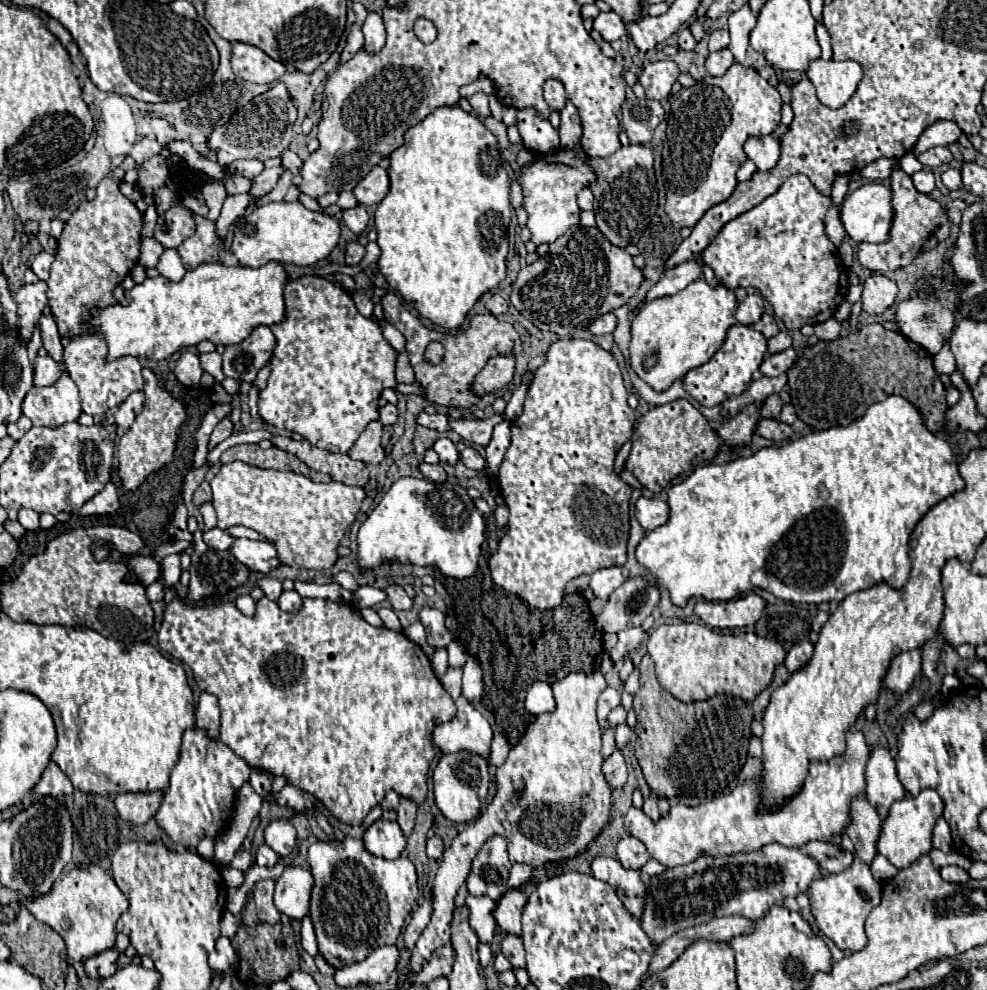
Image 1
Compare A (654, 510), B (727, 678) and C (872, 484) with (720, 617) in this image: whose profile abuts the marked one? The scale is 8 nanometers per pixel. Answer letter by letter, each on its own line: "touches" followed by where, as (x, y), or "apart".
A: apart
B: touches (728, 629)
C: touches (724, 600)

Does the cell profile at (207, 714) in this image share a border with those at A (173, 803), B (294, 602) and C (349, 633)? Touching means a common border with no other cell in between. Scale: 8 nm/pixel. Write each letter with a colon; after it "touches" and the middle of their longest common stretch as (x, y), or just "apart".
A: touches (206, 733)
B: apart
C: touches (219, 709)

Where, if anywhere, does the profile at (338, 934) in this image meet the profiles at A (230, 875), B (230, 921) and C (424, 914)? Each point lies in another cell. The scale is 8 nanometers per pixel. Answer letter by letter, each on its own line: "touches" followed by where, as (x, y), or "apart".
A: apart
B: apart
C: touches (409, 917)

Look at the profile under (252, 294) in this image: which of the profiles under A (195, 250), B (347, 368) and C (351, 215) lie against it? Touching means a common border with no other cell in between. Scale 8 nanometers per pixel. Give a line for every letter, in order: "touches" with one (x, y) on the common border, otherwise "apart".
A: touches (202, 263)
B: touches (283, 303)
C: apart

